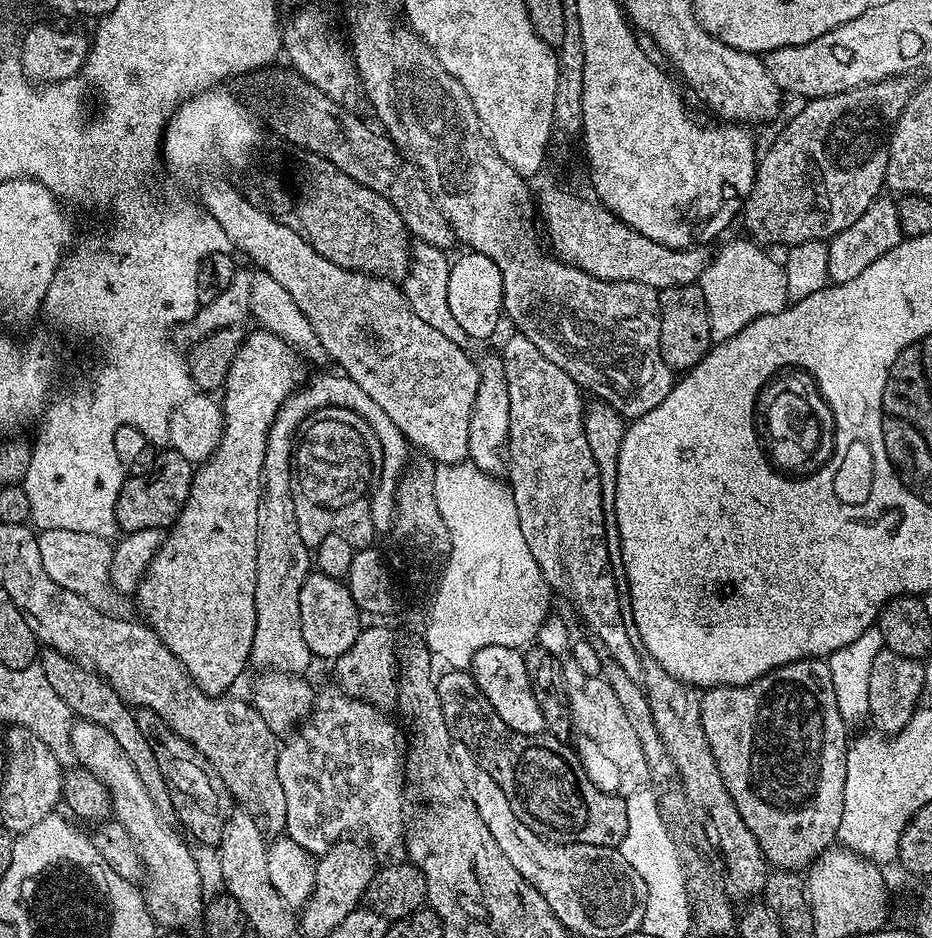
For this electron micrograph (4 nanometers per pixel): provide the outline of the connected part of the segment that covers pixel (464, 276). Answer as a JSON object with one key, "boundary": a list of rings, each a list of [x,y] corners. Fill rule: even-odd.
{"boundary":[[[468,250],[457,260],[451,261],[448,269],[448,285],[446,286],[446,302],[450,304],[450,314],[454,314],[454,322],[462,326],[469,341],[488,340],[496,332],[502,321],[504,311],[504,287],[502,272],[486,254]]]}

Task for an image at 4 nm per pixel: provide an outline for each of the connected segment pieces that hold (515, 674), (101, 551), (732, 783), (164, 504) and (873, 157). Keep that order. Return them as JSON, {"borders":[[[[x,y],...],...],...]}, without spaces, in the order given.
{"borders":[[[[486,646],[474,654],[470,665],[470,671],[478,690],[486,694],[490,706],[510,726],[510,730],[518,730],[518,734],[541,735],[545,731],[542,710],[538,710],[536,695],[532,689],[533,682],[530,674],[526,670],[524,652],[519,648],[510,646]]],[[[46,530],[37,535],[38,554],[42,554],[42,566],[62,590],[86,598],[102,614],[128,618],[133,615],[134,604],[127,596],[120,595],[110,582],[110,558],[113,545],[94,534],[78,534],[78,530]]],[[[827,659],[795,660],[749,684],[723,684],[707,689],[700,697],[700,717],[706,742],[710,742],[714,762],[718,762],[718,774],[722,774],[722,782],[726,782],[730,798],[734,798],[742,822],[750,826],[750,834],[754,834],[764,859],[773,869],[807,869],[837,843],[850,728],[842,714],[838,714],[838,698],[834,698]]],[[[160,450],[152,457],[150,470],[137,476],[128,476],[118,490],[116,503],[116,527],[121,533],[138,530],[167,530],[178,518],[190,492],[194,466],[182,454],[171,450]]],[[[893,78],[879,80],[876,84],[863,84],[842,94],[809,99],[805,103],[808,105],[789,118],[788,125],[773,138],[772,145],[765,152],[763,149],[759,157],[756,177],[742,209],[745,230],[760,244],[793,246],[811,240],[827,242],[842,230],[854,226],[854,222],[866,214],[885,187],[888,161],[886,141],[909,95],[910,87],[904,78]]]]}

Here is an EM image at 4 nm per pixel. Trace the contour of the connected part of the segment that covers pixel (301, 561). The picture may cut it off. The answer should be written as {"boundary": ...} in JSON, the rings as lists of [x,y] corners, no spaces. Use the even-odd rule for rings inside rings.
{"boundary":[[[312,384],[301,387],[295,394],[289,396],[278,410],[274,422],[268,431],[266,438],[266,448],[264,450],[264,472],[262,475],[262,491],[260,494],[260,505],[258,506],[258,558],[256,559],[256,581],[254,582],[254,642],[252,643],[252,655],[250,657],[253,665],[257,664],[260,670],[270,672],[291,672],[293,674],[307,673],[308,663],[314,660],[312,652],[306,646],[306,638],[302,638],[302,622],[298,614],[298,594],[302,592],[302,582],[306,582],[310,571],[308,556],[310,549],[302,542],[298,534],[298,522],[294,518],[294,502],[292,501],[292,454],[294,451],[294,441],[300,431],[300,425],[304,423],[306,410],[313,406],[332,406],[340,405],[366,418],[374,430],[374,434],[380,440],[380,445],[384,451],[384,469],[380,471],[380,478],[376,482],[376,489],[372,492],[372,510],[374,513],[374,523],[376,531],[380,534],[391,533],[392,515],[396,513],[396,482],[405,471],[404,452],[396,448],[396,440],[401,439],[400,431],[386,418],[382,406],[362,390],[362,386],[352,384],[348,388],[331,388],[328,384]]]}

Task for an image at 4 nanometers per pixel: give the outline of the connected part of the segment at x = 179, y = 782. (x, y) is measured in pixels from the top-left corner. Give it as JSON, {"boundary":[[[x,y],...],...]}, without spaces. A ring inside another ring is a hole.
{"boundary":[[[139,709],[136,721],[138,730],[142,730],[146,742],[150,742],[150,750],[154,750],[154,762],[158,762],[158,770],[162,770],[164,775],[170,802],[176,811],[175,819],[180,820],[179,827],[200,844],[219,845],[222,830],[234,811],[234,801],[220,775],[208,765],[204,755],[194,745],[186,742],[186,738],[174,734],[174,730],[170,730],[170,726],[166,726],[166,722],[154,714],[154,710]]]}

